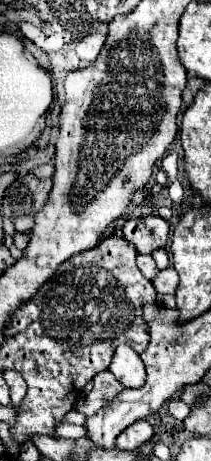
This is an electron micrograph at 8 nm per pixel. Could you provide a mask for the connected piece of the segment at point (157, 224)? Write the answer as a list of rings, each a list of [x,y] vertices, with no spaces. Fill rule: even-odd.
[[[157,214],[129,218],[123,224],[123,238],[133,244],[139,254],[153,254],[155,250],[165,248],[169,240],[169,222]]]

